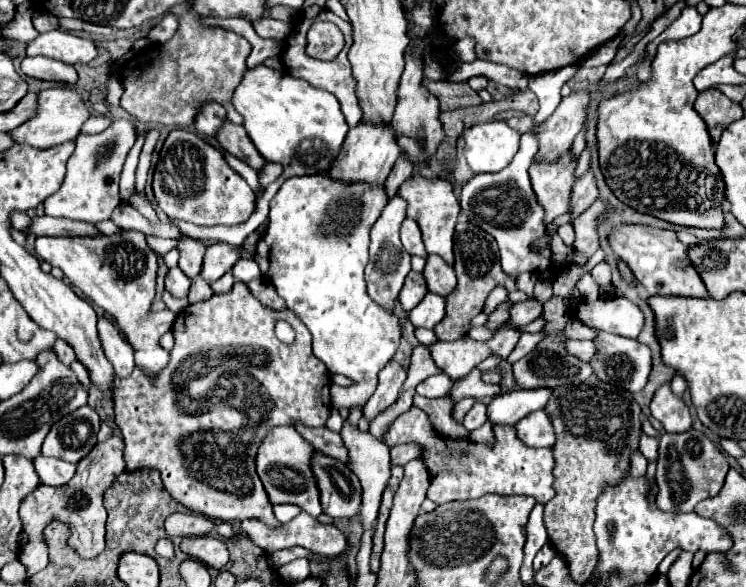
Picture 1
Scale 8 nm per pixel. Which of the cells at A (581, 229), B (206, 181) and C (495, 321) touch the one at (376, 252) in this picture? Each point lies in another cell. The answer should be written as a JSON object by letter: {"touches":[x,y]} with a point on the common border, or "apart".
{"A":"apart","B":"apart","C":"apart"}

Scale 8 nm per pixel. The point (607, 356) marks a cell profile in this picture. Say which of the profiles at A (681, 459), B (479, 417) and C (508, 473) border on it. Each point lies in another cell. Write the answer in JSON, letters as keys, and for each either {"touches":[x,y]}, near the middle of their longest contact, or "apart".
{"A":"apart","B":"apart","C":"apart"}

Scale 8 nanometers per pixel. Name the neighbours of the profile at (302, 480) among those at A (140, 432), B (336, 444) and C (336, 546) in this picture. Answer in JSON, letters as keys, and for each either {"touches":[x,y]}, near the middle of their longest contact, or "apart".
{"A":{"touches":[255,459]},"B":{"touches":[303,437]},"C":{"touches":[309,515]}}

